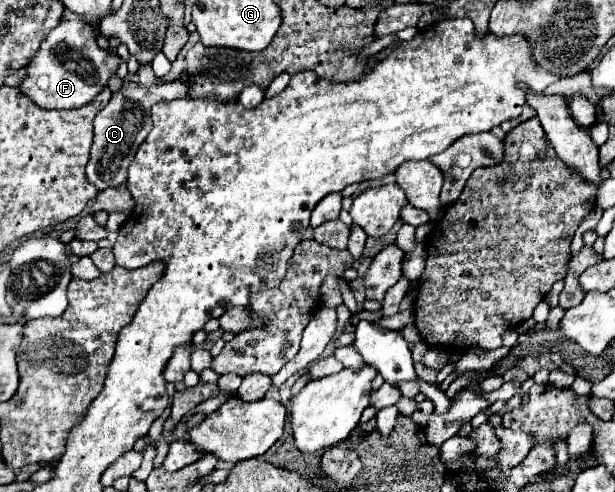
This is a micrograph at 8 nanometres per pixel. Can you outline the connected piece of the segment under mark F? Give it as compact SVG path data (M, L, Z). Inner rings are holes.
M60 21L40 43L40 49L26 65L26 79L18 91L42 109L78 109L94 101L94 97L108 87L110 77L116 73L120 59L102 51L86 21Z

